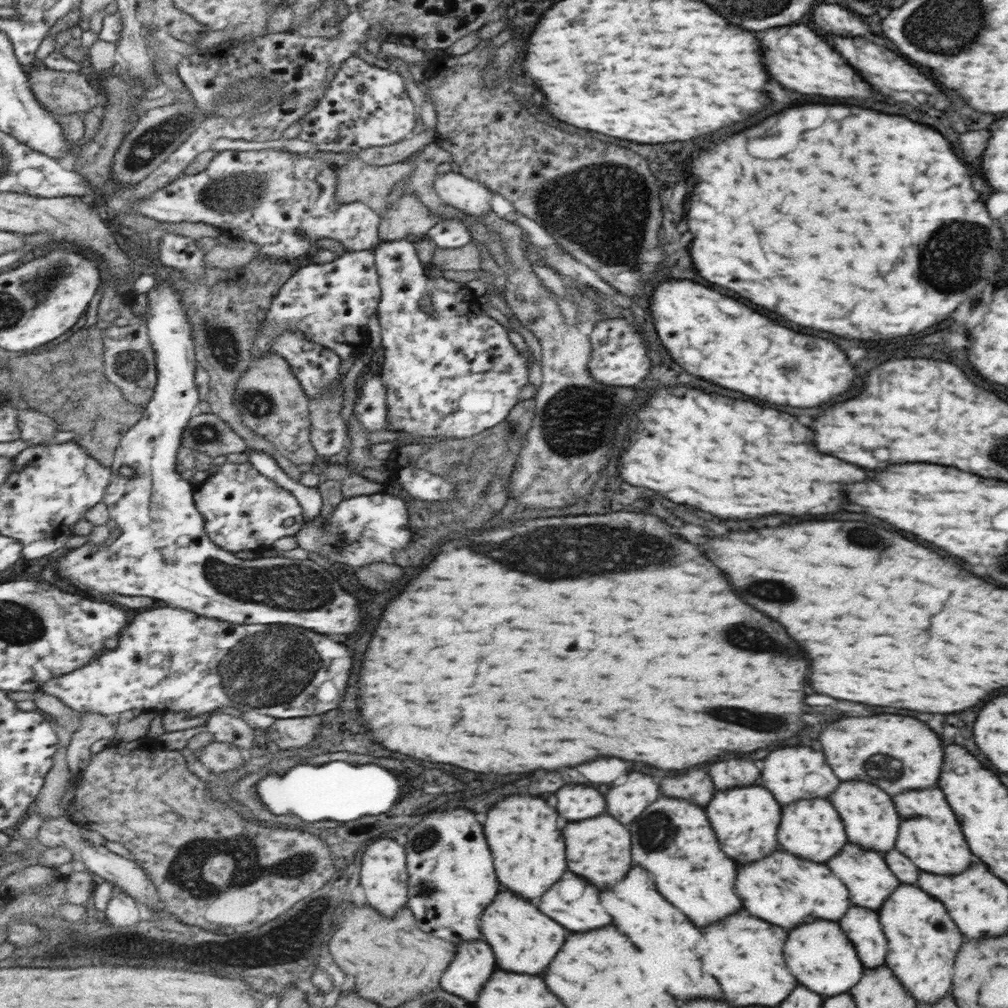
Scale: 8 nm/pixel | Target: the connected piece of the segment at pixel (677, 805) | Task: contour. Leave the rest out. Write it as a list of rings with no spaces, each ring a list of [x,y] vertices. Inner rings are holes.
[[[662,798],[658,804],[650,804],[630,828],[634,828],[634,864],[646,868],[658,884],[658,892],[690,916],[698,928],[716,924],[742,908],[742,900],[734,894],[736,864],[720,850],[702,808],[684,800]]]

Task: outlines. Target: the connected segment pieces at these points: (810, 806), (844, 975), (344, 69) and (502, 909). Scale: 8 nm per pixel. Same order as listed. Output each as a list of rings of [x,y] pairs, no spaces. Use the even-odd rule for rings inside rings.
[[[798,800],[798,804],[788,804],[784,808],[786,820],[782,820],[782,832],[778,832],[778,836],[782,836],[780,846],[786,852],[794,852],[794,856],[802,856],[802,860],[814,860],[824,864],[834,858],[848,842],[840,814],[828,800]]]
[[[824,920],[802,924],[790,932],[790,940],[786,940],[786,960],[790,960],[790,972],[798,976],[798,982],[822,996],[838,996],[848,992],[864,974],[864,966],[858,960],[852,942],[838,924]]]
[[[351,57],[341,66],[322,103],[300,120],[302,130],[298,138],[312,142],[318,151],[335,153],[358,152],[376,146],[392,146],[396,142],[407,140],[412,135],[417,115],[418,109],[414,107],[408,96],[404,78],[397,70],[393,67],[388,69],[372,67],[360,58]]]
[[[502,892],[498,900],[493,900],[486,912],[486,920],[482,920],[482,932],[486,932],[488,944],[494,944],[494,952],[498,952],[498,968],[532,976],[548,968],[568,936],[566,928],[544,916],[536,906],[518,898],[514,892]]]

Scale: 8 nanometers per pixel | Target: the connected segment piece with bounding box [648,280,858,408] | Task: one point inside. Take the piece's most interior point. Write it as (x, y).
(712, 336)

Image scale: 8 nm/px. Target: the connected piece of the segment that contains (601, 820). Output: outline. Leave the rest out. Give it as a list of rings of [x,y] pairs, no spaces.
[[[598,816],[582,822],[570,822],[566,826],[566,848],[570,848],[570,870],[584,876],[598,888],[606,890],[620,880],[632,868],[630,860],[630,832],[612,816]]]

